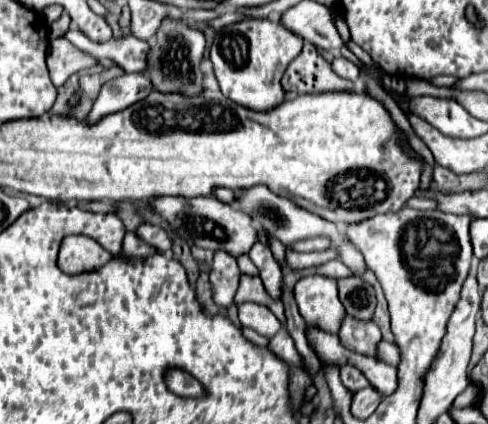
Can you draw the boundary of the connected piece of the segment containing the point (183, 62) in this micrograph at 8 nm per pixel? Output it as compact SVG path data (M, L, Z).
M164 18L162 26L154 36L154 46L148 52L146 76L152 82L152 88L162 94L182 94L182 96L200 96L204 92L204 72L200 68L206 52L206 36L200 28L174 18Z

